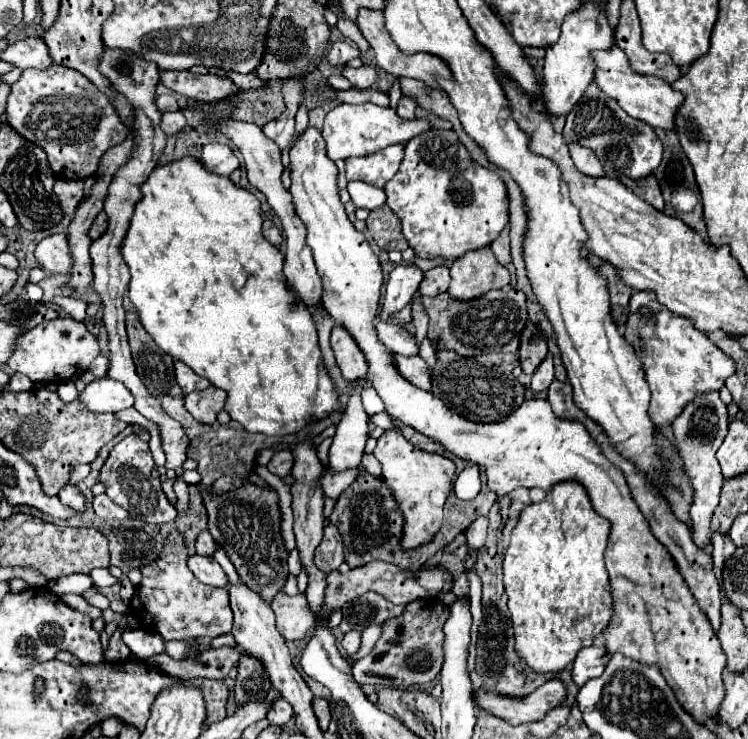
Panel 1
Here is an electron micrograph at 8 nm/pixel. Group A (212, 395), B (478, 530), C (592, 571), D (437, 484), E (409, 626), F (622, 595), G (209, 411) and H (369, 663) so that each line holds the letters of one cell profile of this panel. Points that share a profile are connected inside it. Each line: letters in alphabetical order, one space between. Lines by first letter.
A G
B
C
D
E H
F

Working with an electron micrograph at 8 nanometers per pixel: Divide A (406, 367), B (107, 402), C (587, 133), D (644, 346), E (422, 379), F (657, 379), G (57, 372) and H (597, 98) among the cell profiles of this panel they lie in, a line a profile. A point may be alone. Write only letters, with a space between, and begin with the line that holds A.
A E
B
C H
D F
G

